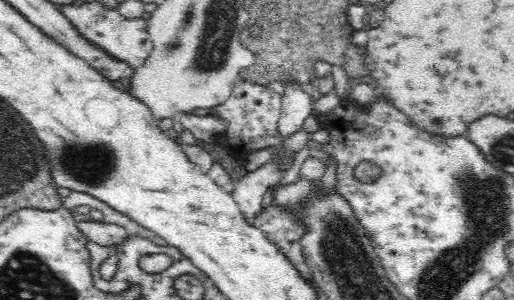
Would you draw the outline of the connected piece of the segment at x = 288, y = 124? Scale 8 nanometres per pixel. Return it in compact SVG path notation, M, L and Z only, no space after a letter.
M299 81L284 84L281 95L281 109L277 117L277 132L283 136L290 136L300 131L305 120L311 116L312 97L299 86Z

